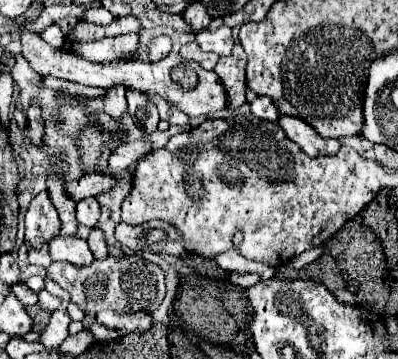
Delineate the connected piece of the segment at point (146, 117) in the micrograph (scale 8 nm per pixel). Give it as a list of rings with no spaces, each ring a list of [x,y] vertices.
[[[126,88],[126,100],[128,100],[128,112],[138,128],[142,128],[144,134],[152,134],[158,126],[158,110],[156,106],[146,98],[144,92]]]

